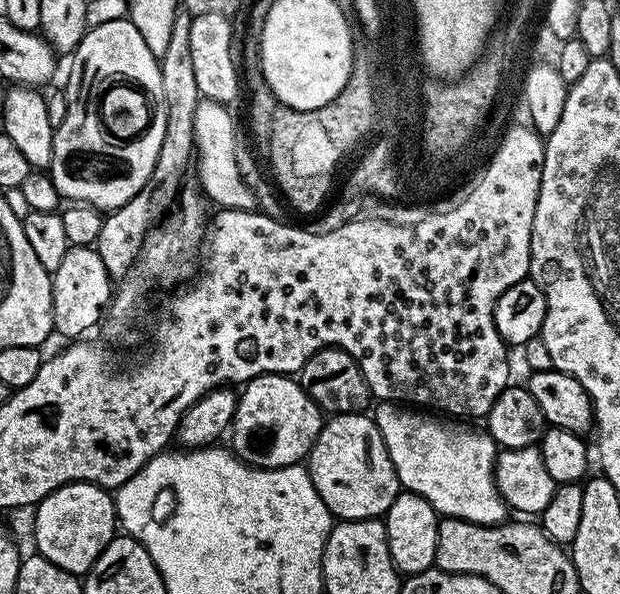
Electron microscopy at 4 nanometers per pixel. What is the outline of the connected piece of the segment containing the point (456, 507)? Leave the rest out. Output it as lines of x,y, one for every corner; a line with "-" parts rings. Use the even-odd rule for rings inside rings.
377,401
374,417
405,491
421,494
445,518
461,518
483,526
505,521
506,507
492,478
498,447
483,429
475,430
475,425
417,412
395,402

